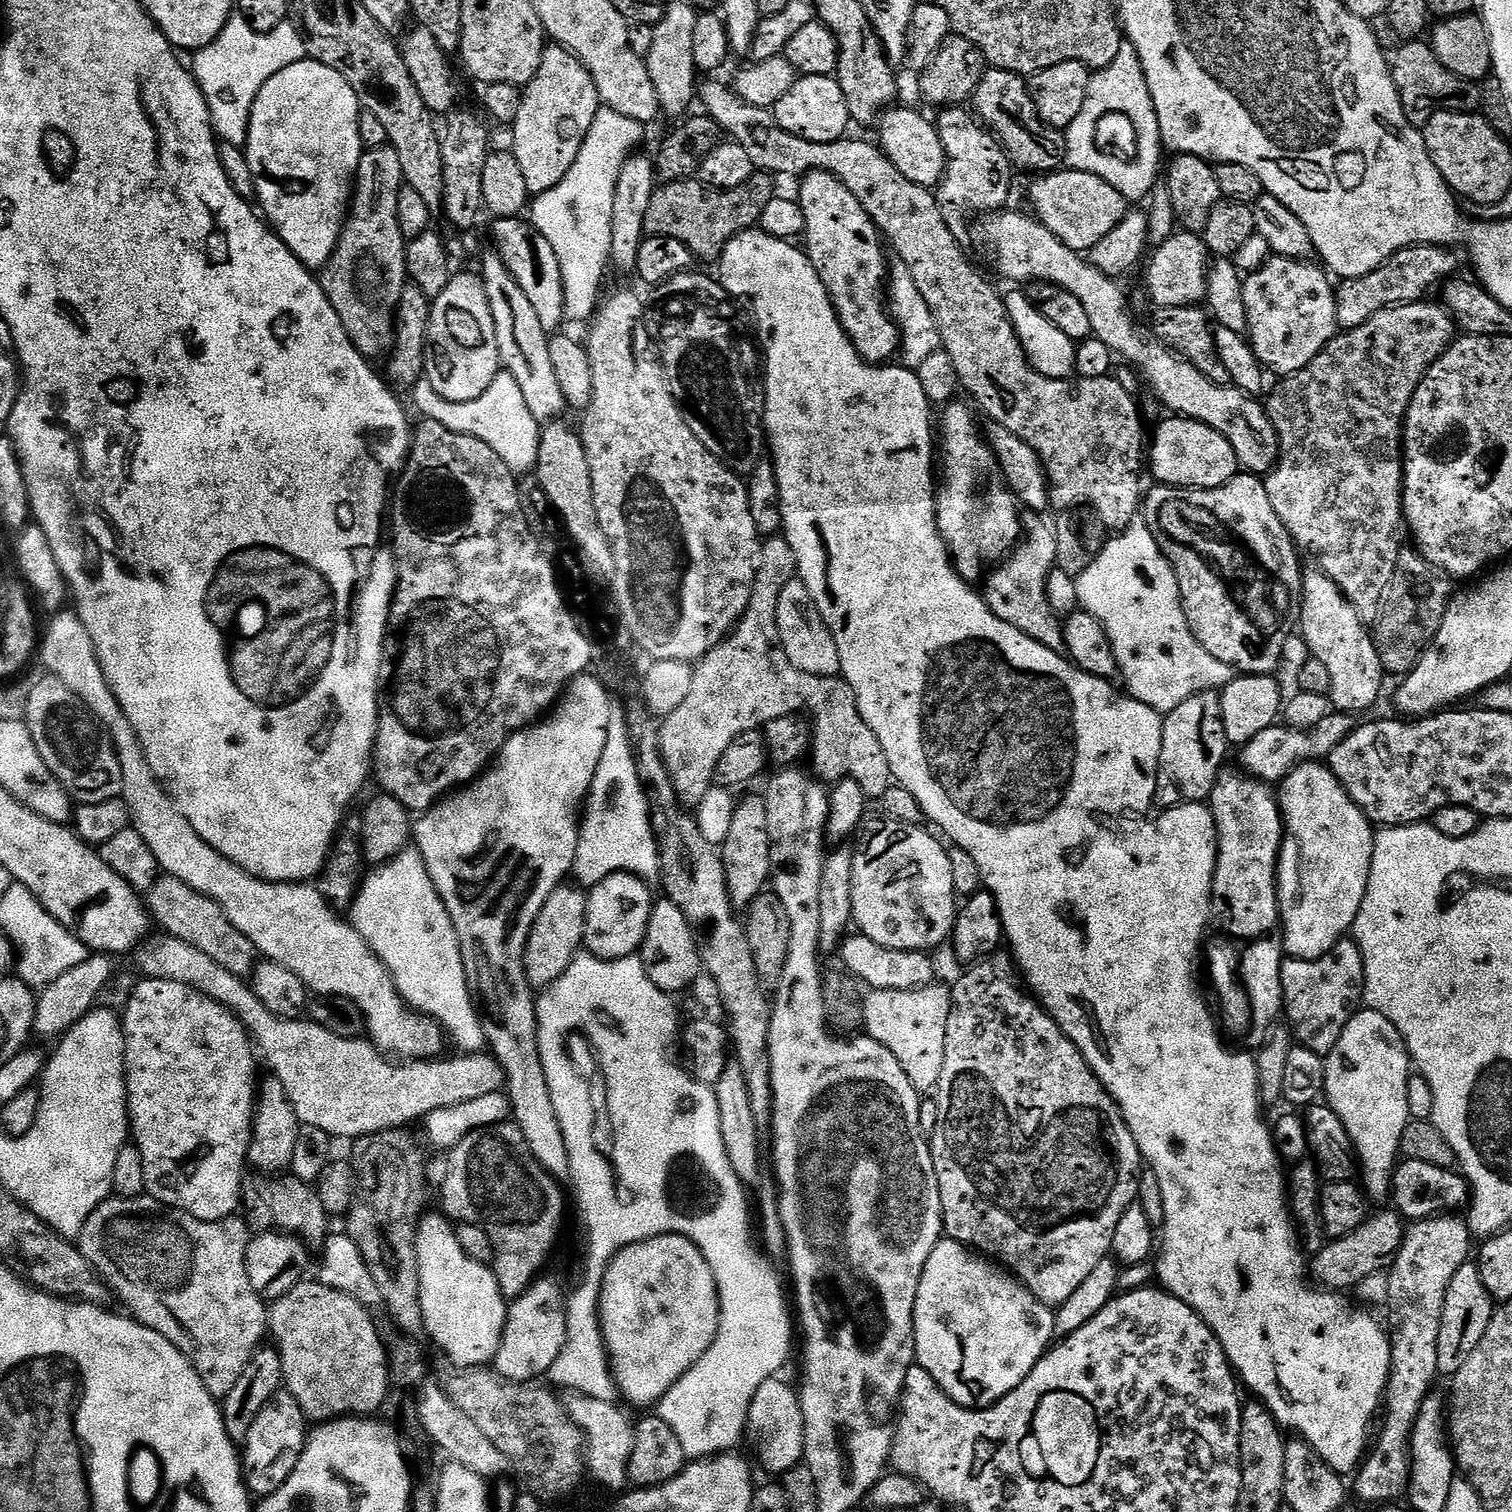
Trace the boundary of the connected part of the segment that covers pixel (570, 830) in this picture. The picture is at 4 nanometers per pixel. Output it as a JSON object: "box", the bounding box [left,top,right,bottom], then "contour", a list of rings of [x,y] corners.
{"box":[414,674,613,1178],"contour":[[[585,674],[577,676],[567,688],[564,689],[558,703],[539,722],[516,732],[511,738],[500,747],[500,752],[488,765],[487,769],[480,773],[470,784],[463,785],[459,790],[443,797],[439,802],[432,805],[427,812],[423,813],[414,824],[414,846],[422,854],[426,862],[426,870],[430,874],[430,882],[438,890],[450,918],[454,922],[454,930],[458,934],[460,953],[464,963],[464,973],[468,979],[468,989],[472,992],[472,1002],[476,1005],[476,1014],[480,1018],[480,1025],[484,1031],[484,1038],[491,1055],[495,1056],[504,1070],[504,1088],[509,1101],[512,1103],[511,1119],[517,1128],[520,1129],[522,1138],[536,1159],[553,1178],[568,1176],[570,1170],[570,1154],[566,1150],[566,1138],[562,1134],[562,1126],[558,1122],[558,1114],[554,1114],[554,1102],[550,1098],[550,1090],[546,1082],[546,1070],[542,1070],[542,1058],[538,1050],[538,1018],[536,1017],[537,997],[534,989],[526,978],[524,969],[524,951],[530,930],[534,926],[534,918],[538,918],[538,910],[550,898],[554,889],[569,879],[574,858],[578,850],[578,838],[580,837],[579,823],[582,819],[582,805],[587,801],[588,793],[592,791],[592,783],[596,777],[596,771],[602,758],[602,750],[606,750],[608,733],[613,727],[612,724],[612,700],[609,689],[596,674]]]}

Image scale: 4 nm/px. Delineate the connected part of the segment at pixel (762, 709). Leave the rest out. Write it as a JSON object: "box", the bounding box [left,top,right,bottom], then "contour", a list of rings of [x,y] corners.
{"box":[658,534,893,810],"contour":[[[783,534],[767,537],[760,545],[760,561],[746,610],[722,643],[711,648],[695,665],[694,683],[690,686],[690,694],[686,694],[682,701],[682,706],[678,706],[678,710],[674,710],[669,716],[663,717],[661,724],[664,725],[658,728],[660,752],[664,756],[664,765],[668,767],[680,803],[689,810],[695,809],[702,802],[702,798],[709,795],[716,778],[718,758],[726,754],[726,746],[730,746],[734,738],[763,729],[764,725],[774,718],[797,714],[803,714],[811,723],[811,771],[821,781],[850,779],[858,782],[865,797],[872,802],[879,801],[886,794],[886,790],[893,787],[890,762],[886,762],[886,750],[882,750],[882,742],[878,742],[874,730],[870,730],[870,726],[862,718],[851,686],[840,676],[815,676],[798,670],[798,666],[788,661],[784,649],[780,646],[776,625],[778,598],[786,587],[786,582],[797,579],[797,576],[794,550],[788,537]]]}

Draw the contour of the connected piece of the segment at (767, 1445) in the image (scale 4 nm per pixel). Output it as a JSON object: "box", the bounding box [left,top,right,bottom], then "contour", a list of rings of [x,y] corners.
{"box":[746,1378,804,1474],"contour":[[[780,1378],[762,1382],[750,1402],[746,1440],[757,1448],[756,1456],[768,1472],[783,1474],[796,1467],[804,1458],[804,1423],[797,1389],[783,1384]]]}

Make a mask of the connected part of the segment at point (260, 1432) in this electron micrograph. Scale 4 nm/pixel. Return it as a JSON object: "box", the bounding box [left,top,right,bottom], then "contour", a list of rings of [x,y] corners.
{"box":[242,1390,306,1497],"contour":[[[287,1390],[277,1392],[274,1398],[270,1398],[270,1402],[266,1402],[266,1406],[262,1406],[242,1445],[244,1483],[248,1485],[248,1491],[253,1497],[270,1496],[288,1481],[294,1466],[298,1466],[298,1458],[304,1449],[304,1424],[306,1425],[304,1411]]]}

